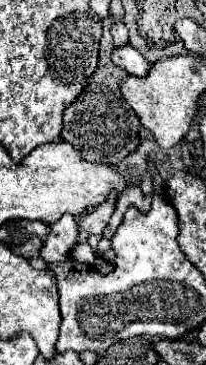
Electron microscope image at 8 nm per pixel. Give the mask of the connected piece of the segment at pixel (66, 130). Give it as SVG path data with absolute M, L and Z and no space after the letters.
M104 21L104 33L100 39L100 55L98 55L98 67L94 75L88 79L86 87L70 103L62 117L62 133L60 139L78 147L82 159L90 163L104 163L104 165L118 165L122 159L126 159L136 147L140 145L140 121L134 115L134 111L128 107L128 103L122 99L118 83L126 77L126 71L116 67L110 59L110 53L114 49L112 35L110 35L110 23Z

